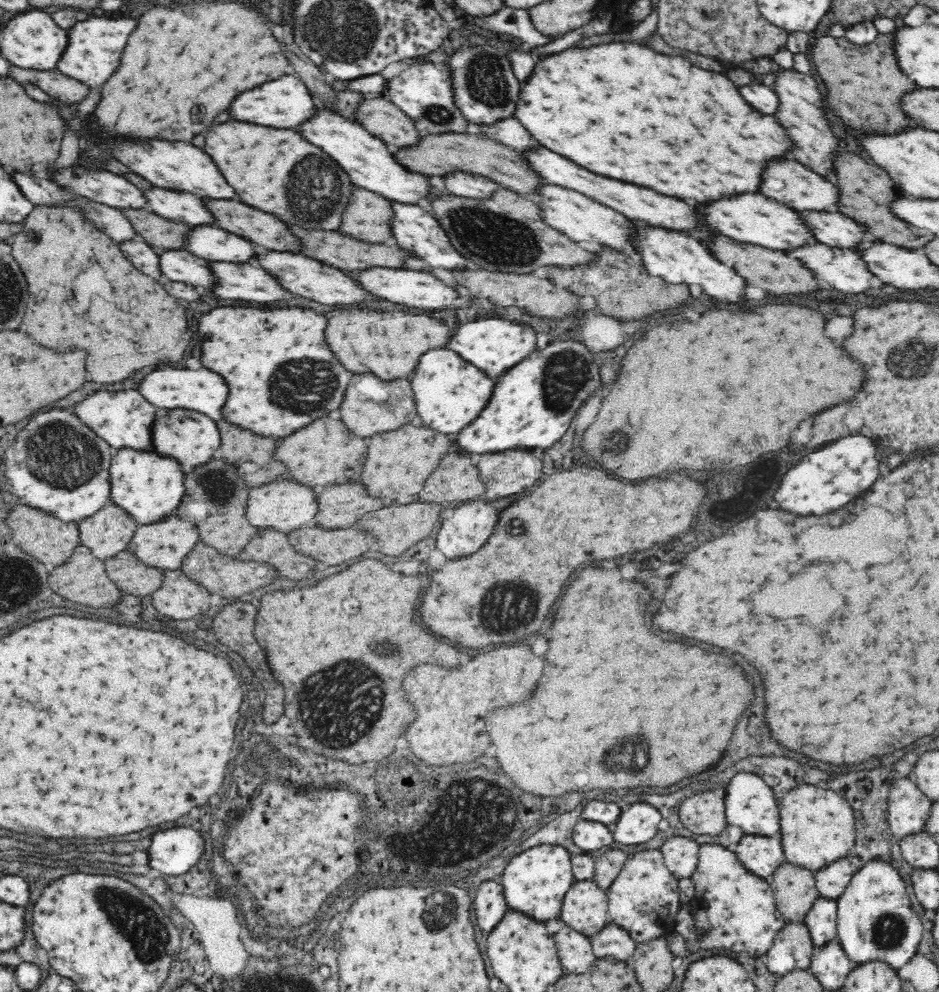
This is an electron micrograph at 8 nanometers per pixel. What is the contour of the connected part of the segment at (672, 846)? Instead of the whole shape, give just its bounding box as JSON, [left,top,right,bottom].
[660,836,700,880]

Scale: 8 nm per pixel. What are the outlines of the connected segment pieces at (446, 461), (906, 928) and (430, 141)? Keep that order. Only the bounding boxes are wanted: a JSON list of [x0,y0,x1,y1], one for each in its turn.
[[420,452,484,503],[837,862,922,971],[394,132,548,197]]

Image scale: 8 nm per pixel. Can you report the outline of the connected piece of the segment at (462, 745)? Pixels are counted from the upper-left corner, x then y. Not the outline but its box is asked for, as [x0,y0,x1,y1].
[402,646,542,764]

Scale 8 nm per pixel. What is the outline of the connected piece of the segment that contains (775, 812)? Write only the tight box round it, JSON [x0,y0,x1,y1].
[725,772,780,836]

